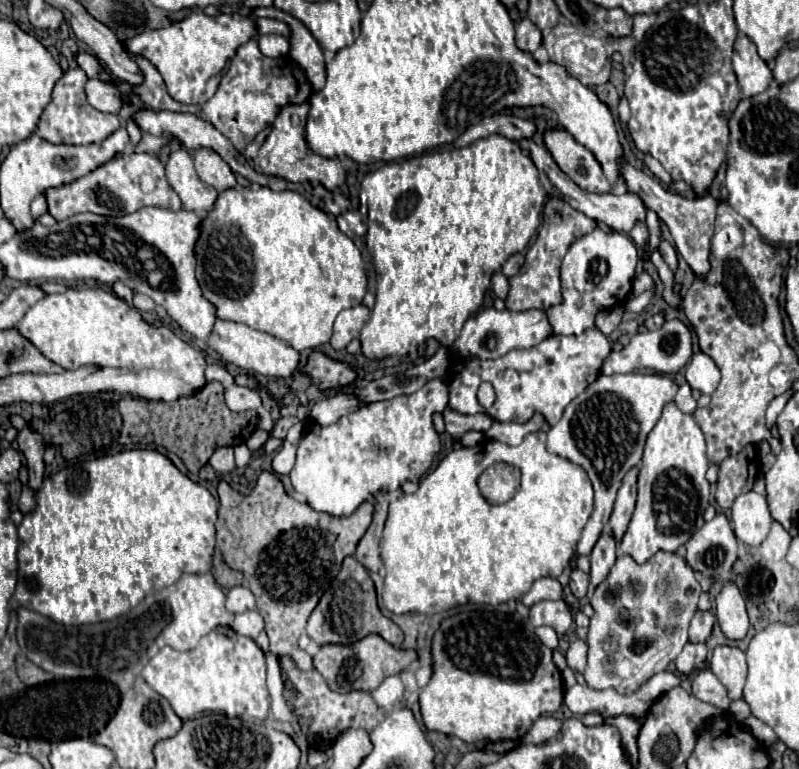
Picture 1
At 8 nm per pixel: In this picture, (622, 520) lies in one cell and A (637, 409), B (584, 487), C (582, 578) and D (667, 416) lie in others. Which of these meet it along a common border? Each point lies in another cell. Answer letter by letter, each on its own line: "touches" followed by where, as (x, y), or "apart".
A: touches (616, 497)
B: apart
C: apart
D: touches (628, 523)

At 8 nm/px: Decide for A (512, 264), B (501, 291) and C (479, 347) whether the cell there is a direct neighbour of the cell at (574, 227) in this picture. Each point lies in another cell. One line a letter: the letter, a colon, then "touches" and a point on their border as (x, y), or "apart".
A: touches (519, 270)
B: touches (507, 292)
C: touches (523, 310)

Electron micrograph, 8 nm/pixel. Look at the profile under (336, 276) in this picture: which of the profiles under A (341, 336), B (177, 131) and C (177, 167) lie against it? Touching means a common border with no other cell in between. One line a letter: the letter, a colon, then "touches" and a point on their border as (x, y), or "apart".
A: touches (337, 316)
B: touches (276, 190)
C: touches (212, 205)

